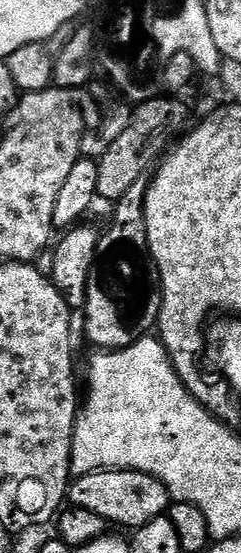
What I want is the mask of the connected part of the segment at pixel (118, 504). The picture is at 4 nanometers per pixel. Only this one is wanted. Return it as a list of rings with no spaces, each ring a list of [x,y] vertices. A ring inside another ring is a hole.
[[[96,470],[74,477],[67,491],[70,506],[87,508],[103,516],[106,523],[136,528],[162,517],[171,505],[169,490],[155,476],[138,470]]]

